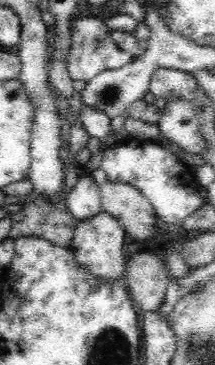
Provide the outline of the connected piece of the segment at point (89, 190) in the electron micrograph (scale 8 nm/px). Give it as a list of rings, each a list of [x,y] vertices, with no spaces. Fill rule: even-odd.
[[[83,173],[77,181],[77,185],[71,189],[71,193],[67,195],[67,209],[69,213],[81,221],[85,217],[93,217],[97,215],[101,209],[101,191],[99,185],[93,177],[93,173]]]

